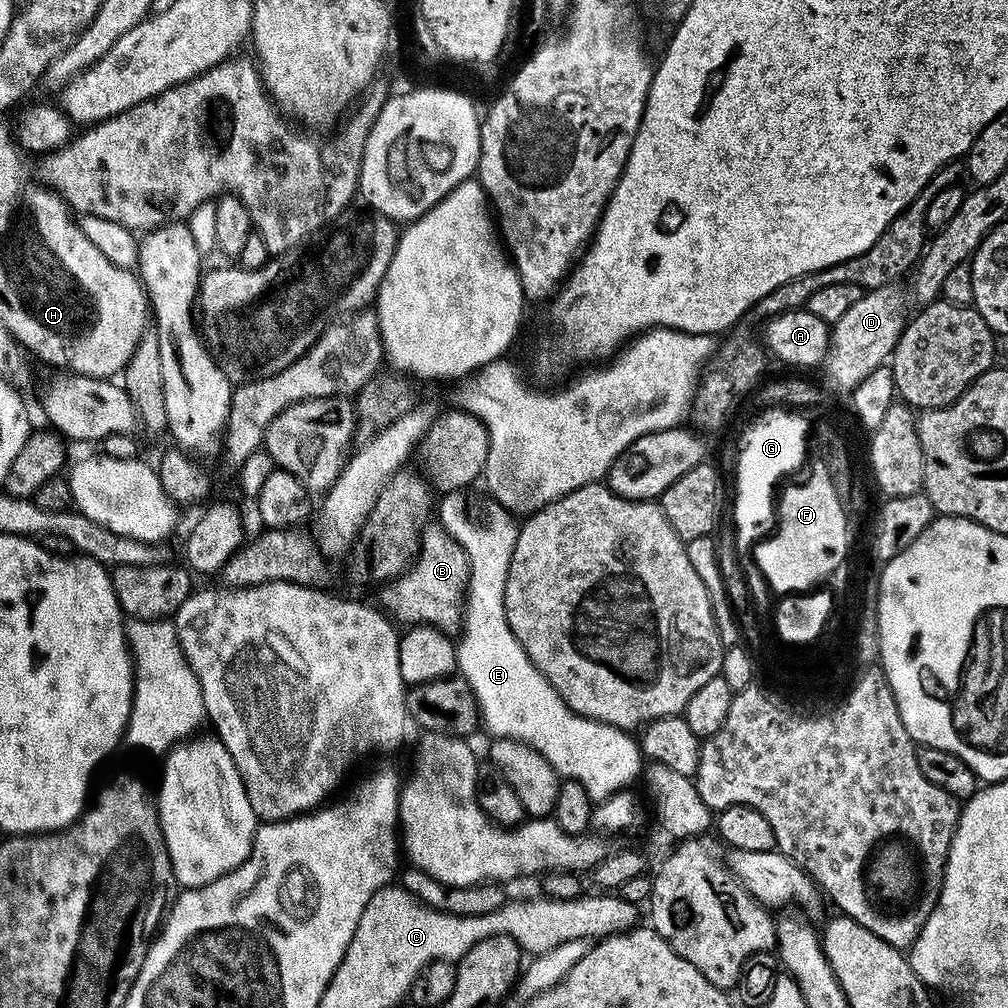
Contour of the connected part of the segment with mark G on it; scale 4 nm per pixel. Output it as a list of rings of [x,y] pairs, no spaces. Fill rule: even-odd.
[[[775,408],[765,411],[746,432],[744,444],[741,443],[737,453],[734,479],[736,486],[734,488],[734,537],[737,555],[743,556],[744,553],[751,551],[751,548],[757,543],[761,534],[767,533],[772,526],[773,518],[776,514],[776,489],[774,486],[778,480],[798,469],[806,454],[806,444],[808,442],[808,430],[810,422],[805,417],[805,413],[798,410],[785,408]]]

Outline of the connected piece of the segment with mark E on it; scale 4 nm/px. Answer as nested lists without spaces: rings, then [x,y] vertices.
[[[451,499],[442,500],[444,501],[441,504],[439,501],[438,504],[439,523],[448,531],[448,535],[462,545],[468,556],[468,587],[462,601],[462,627],[455,641],[456,666],[459,675],[469,683],[476,696],[483,727],[488,727],[493,732],[493,737],[520,740],[538,750],[538,754],[542,754],[542,758],[546,758],[546,762],[554,766],[561,778],[578,781],[593,802],[605,800],[608,796],[627,789],[634,785],[632,783],[635,780],[637,783],[642,772],[642,753],[637,737],[631,731],[579,716],[577,712],[570,710],[566,702],[562,702],[554,686],[550,686],[548,679],[530,662],[526,650],[518,642],[518,638],[514,638],[506,622],[504,591],[510,570],[510,558],[518,542],[520,524],[512,521],[511,514],[507,512],[509,509],[503,504],[489,503],[489,508],[484,512],[484,520],[474,520],[470,516],[464,516],[458,505],[448,501]]]

